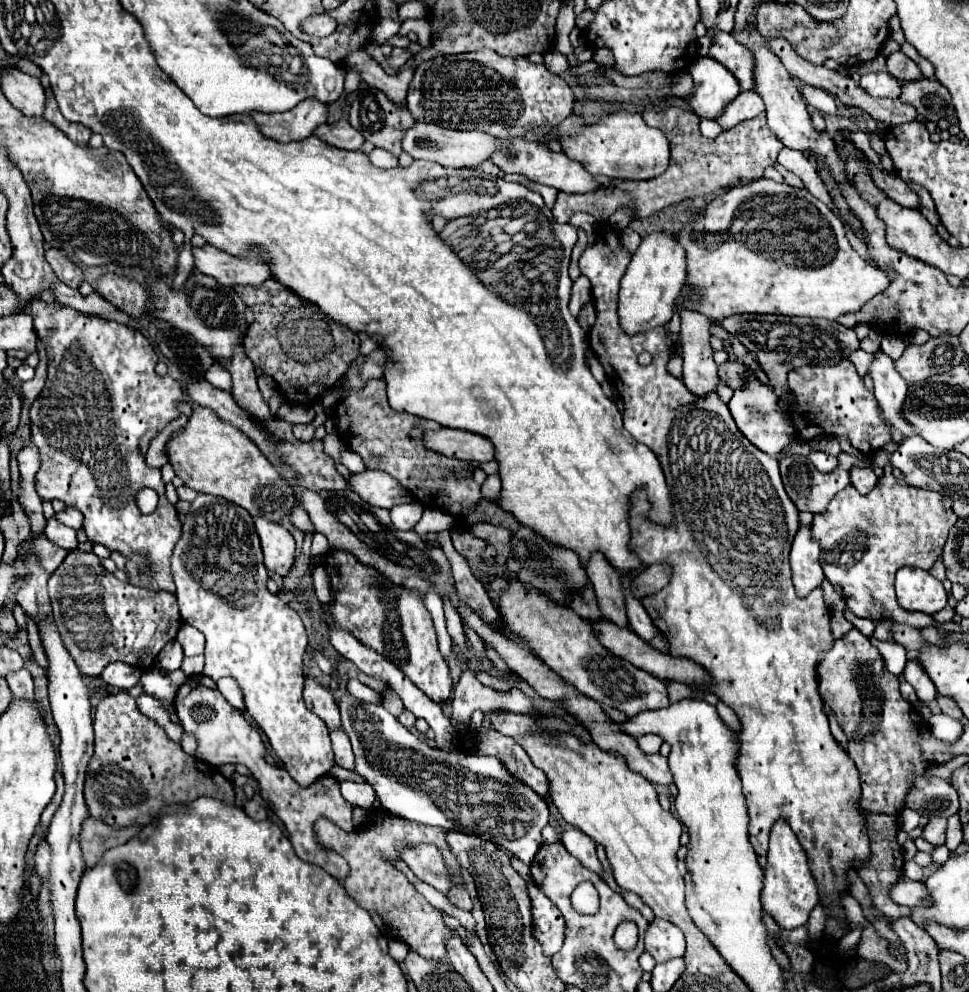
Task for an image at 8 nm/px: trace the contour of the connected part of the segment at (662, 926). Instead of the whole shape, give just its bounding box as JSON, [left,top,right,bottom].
[644,917,686,963]

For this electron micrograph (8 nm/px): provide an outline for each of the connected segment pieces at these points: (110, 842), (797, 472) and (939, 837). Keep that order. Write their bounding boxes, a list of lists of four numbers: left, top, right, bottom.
[[80,817,142,867],[782,455,850,513],[922,817,946,845]]

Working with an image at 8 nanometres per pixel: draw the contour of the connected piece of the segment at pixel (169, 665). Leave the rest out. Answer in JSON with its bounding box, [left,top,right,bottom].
[158,641,182,673]

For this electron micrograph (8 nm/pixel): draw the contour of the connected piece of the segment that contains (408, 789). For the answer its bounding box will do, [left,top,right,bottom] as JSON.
[336,693,548,865]

